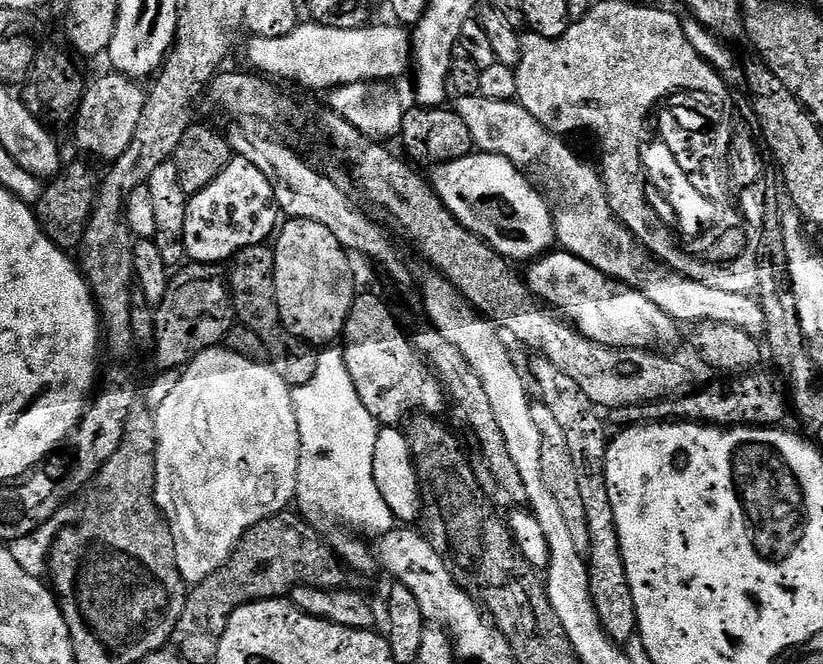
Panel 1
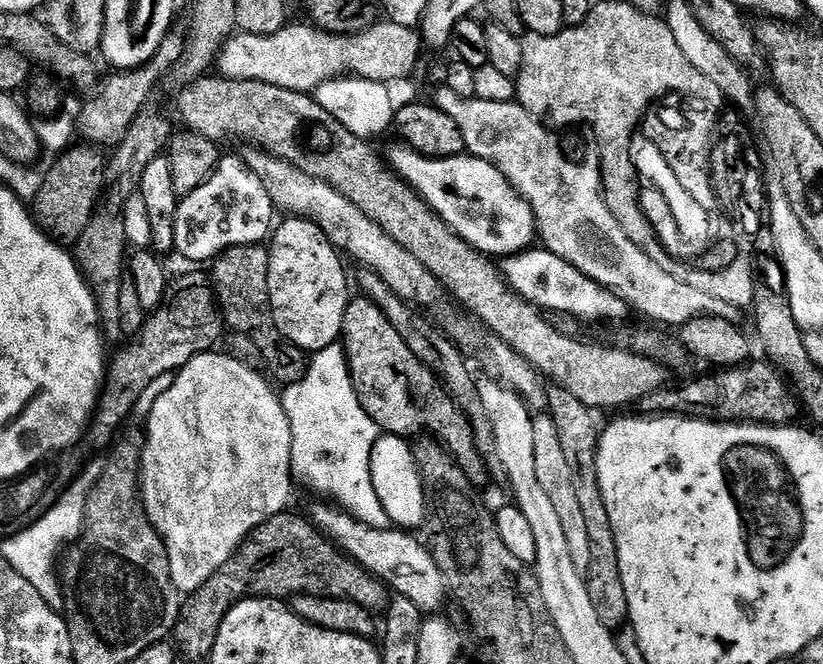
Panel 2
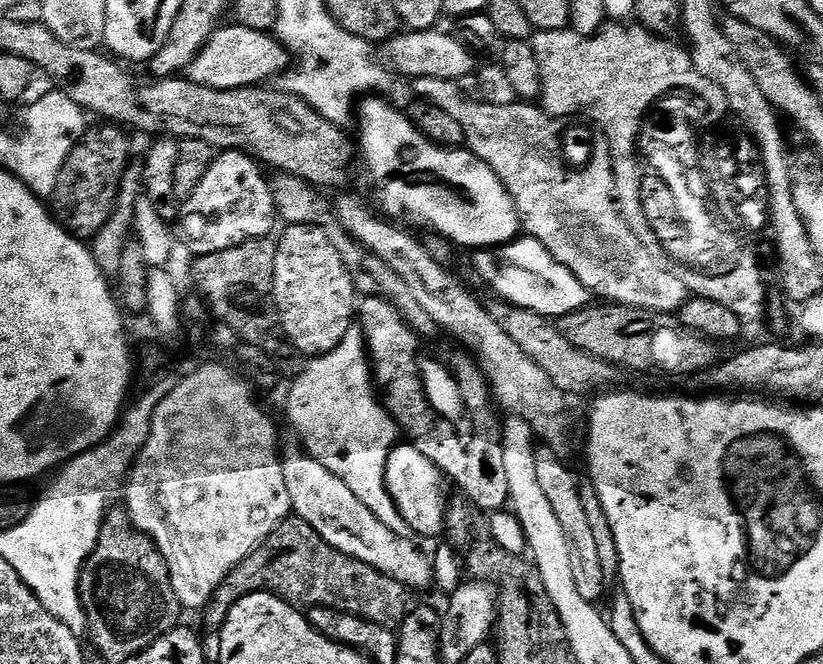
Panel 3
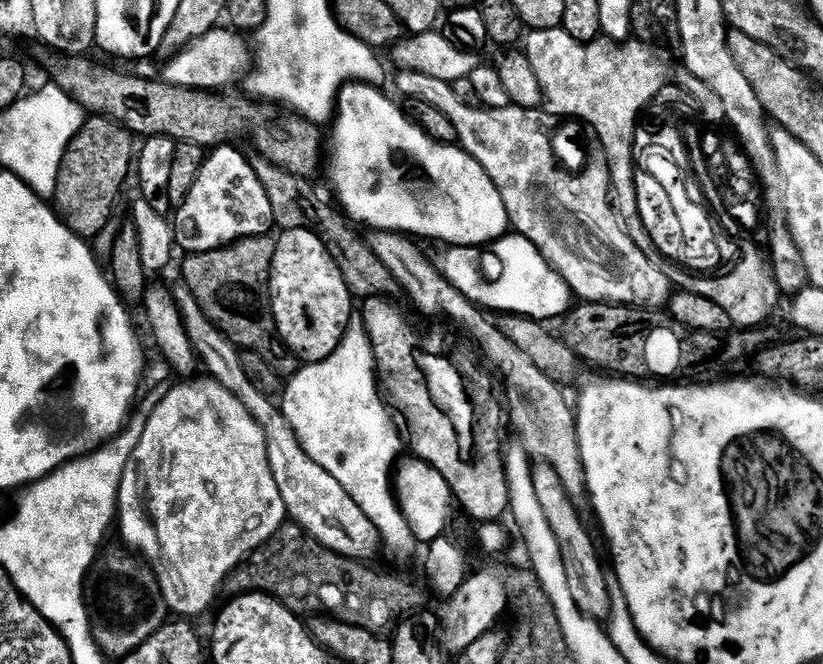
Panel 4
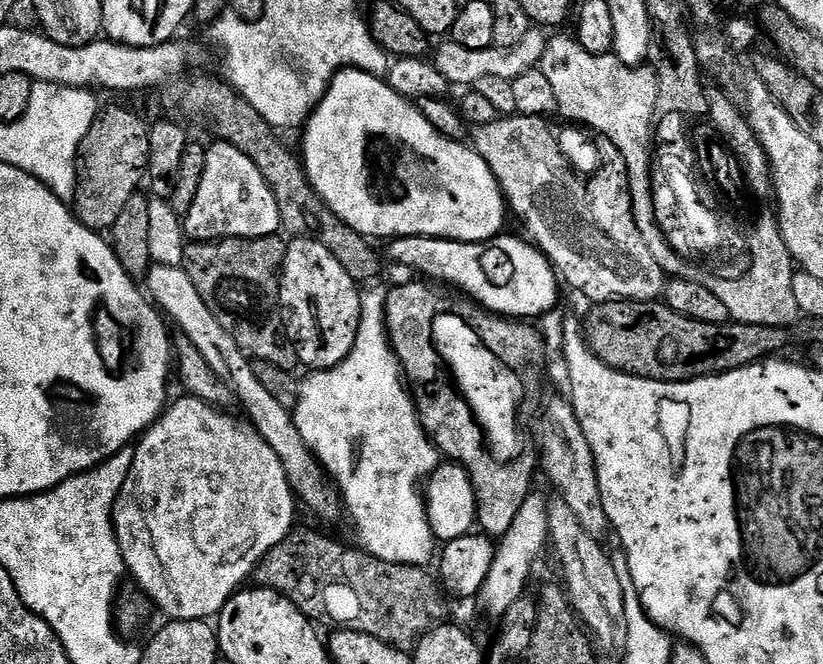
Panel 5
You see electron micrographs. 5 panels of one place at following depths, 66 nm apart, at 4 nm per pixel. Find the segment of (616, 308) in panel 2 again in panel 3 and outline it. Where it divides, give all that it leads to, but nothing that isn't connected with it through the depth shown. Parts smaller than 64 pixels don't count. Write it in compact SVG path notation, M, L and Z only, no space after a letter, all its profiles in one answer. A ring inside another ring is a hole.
M517 238L507 244L489 246L475 254L477 256L473 258L472 264L476 267L481 282L486 287L493 288L500 295L497 297L501 301L510 303L516 308L525 308L540 316L559 318L571 312L576 312L580 308L589 307L590 293L586 286L562 262L556 261L554 255L550 254L550 250L539 240Z

